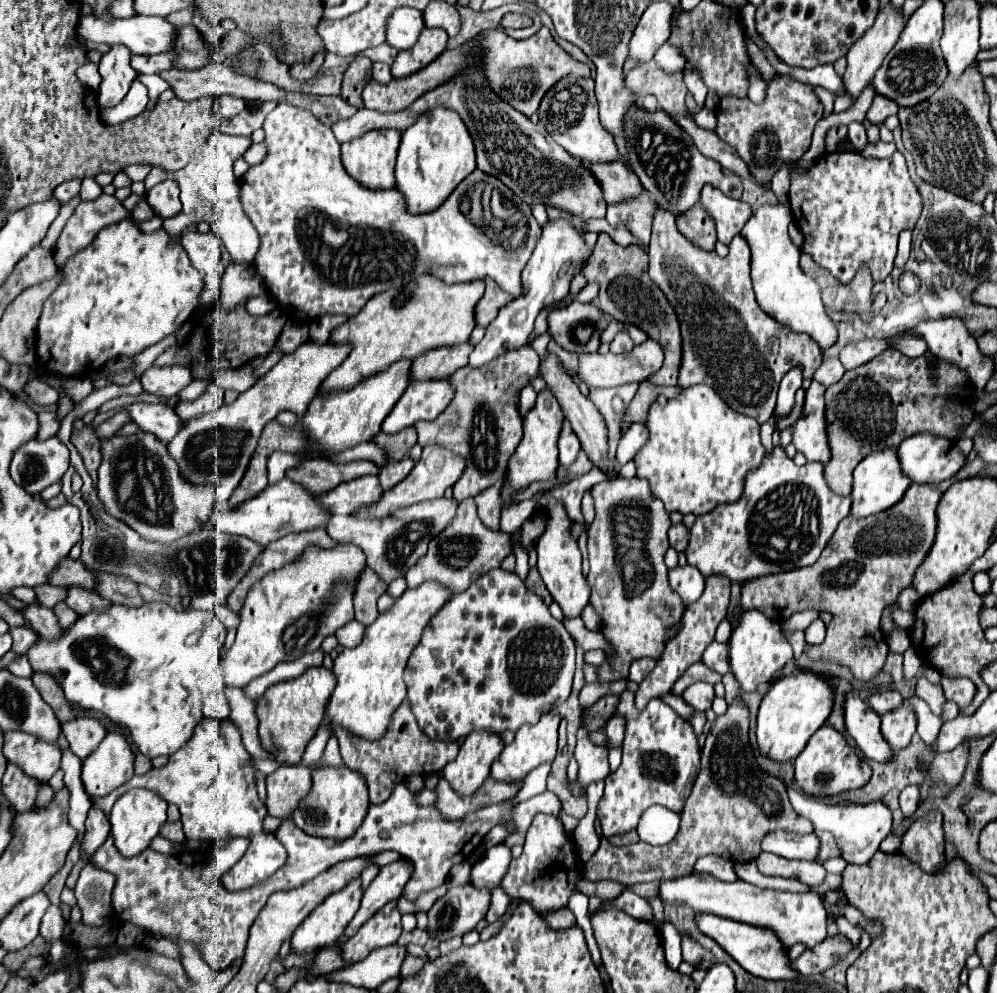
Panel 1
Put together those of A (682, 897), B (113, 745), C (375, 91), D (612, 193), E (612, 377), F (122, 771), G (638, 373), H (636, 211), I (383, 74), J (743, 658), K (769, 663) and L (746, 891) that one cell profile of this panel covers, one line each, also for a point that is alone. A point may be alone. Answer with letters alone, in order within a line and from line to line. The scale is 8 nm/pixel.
A L
B F
C
D
E G
H
I
J K

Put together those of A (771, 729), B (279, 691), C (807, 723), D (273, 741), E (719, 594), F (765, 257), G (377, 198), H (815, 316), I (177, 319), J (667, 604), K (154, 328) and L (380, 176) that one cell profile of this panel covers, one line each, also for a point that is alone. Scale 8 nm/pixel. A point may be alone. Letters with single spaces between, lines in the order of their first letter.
A C
B D
E
F H
G
I K
J
L

